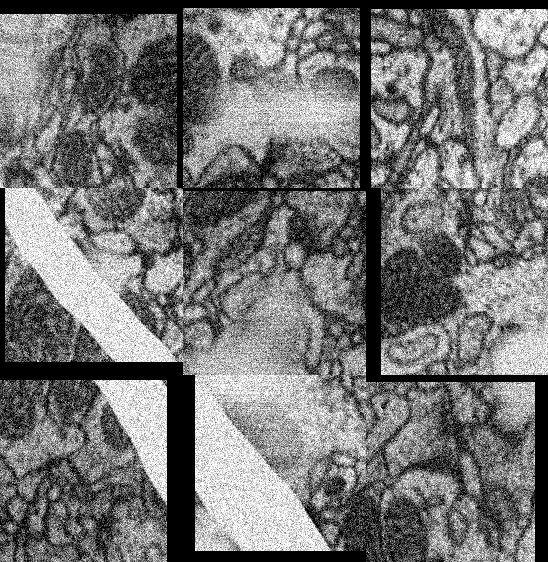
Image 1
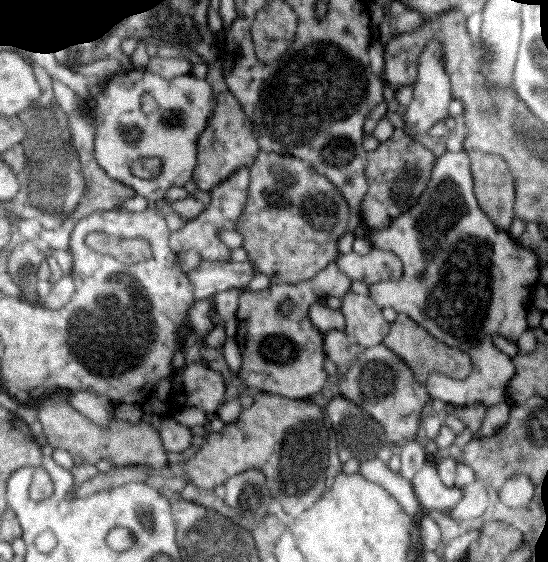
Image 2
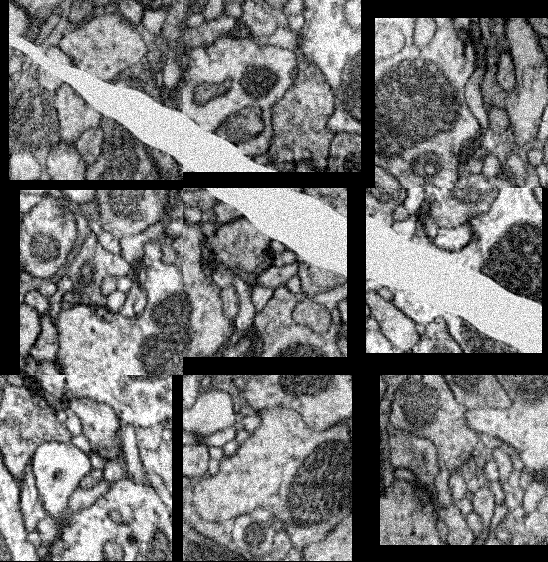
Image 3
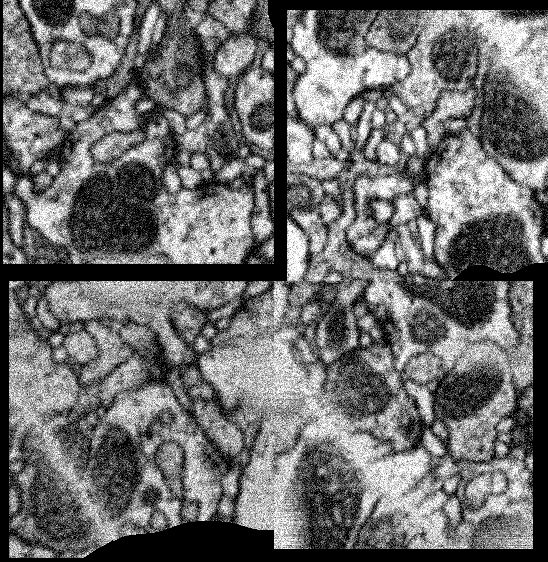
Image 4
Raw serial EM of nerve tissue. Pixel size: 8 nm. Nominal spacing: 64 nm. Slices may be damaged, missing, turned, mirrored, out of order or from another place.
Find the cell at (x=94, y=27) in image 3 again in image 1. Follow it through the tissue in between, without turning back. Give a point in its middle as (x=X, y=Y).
(x=510, y=21)

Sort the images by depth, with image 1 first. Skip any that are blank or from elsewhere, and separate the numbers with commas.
1, 4, 3, 2

